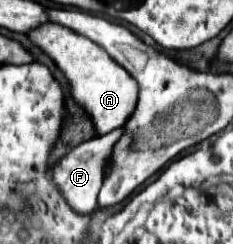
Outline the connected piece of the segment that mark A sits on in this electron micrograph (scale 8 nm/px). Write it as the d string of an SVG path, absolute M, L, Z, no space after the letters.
M54 22L32 30L28 36L64 72L72 86L72 98L92 116L98 134L108 134L110 130L126 124L138 102L138 82L126 70L122 70L122 66L116 64L102 46L96 46L90 38Z

